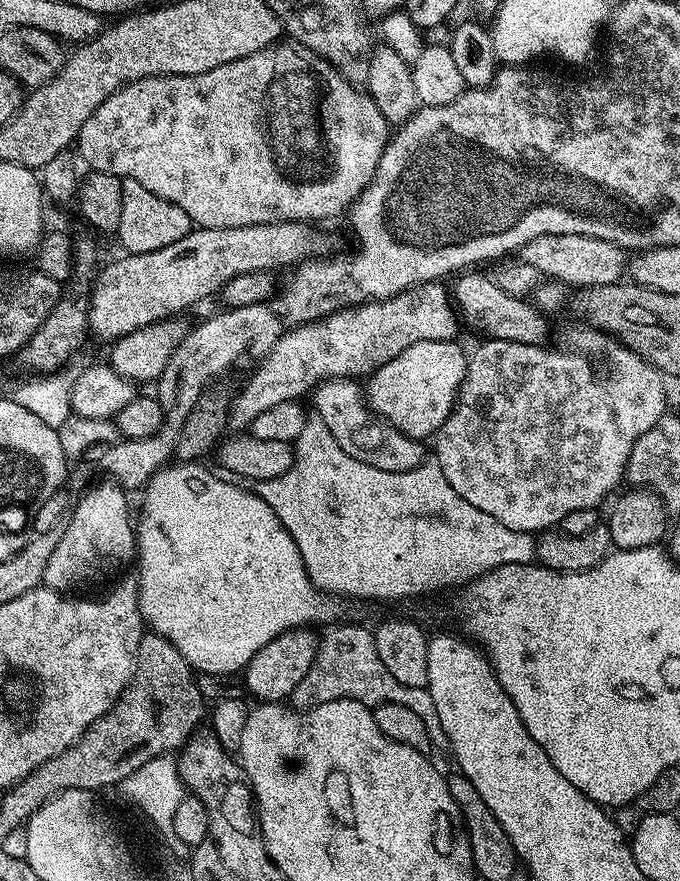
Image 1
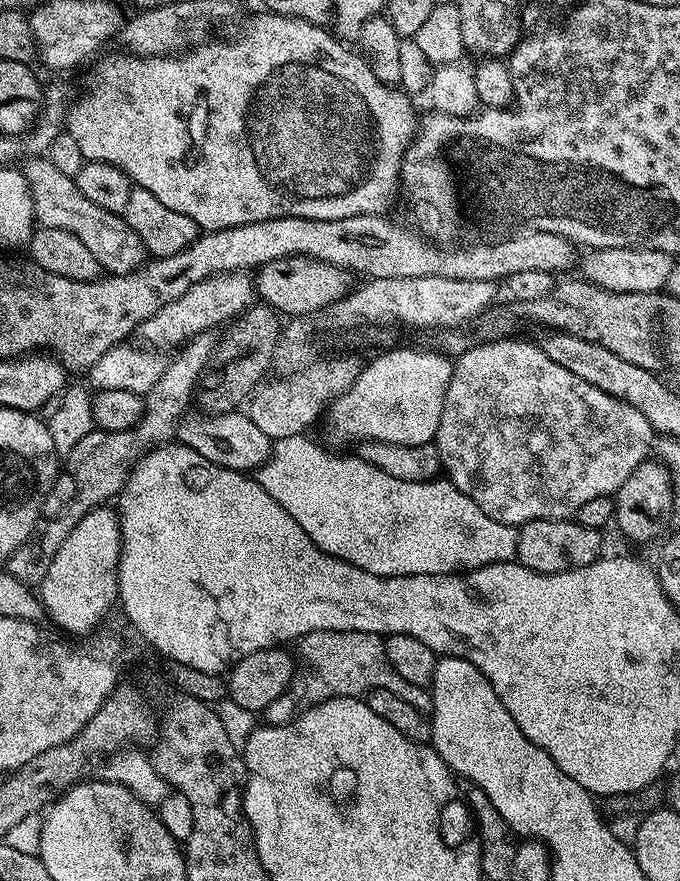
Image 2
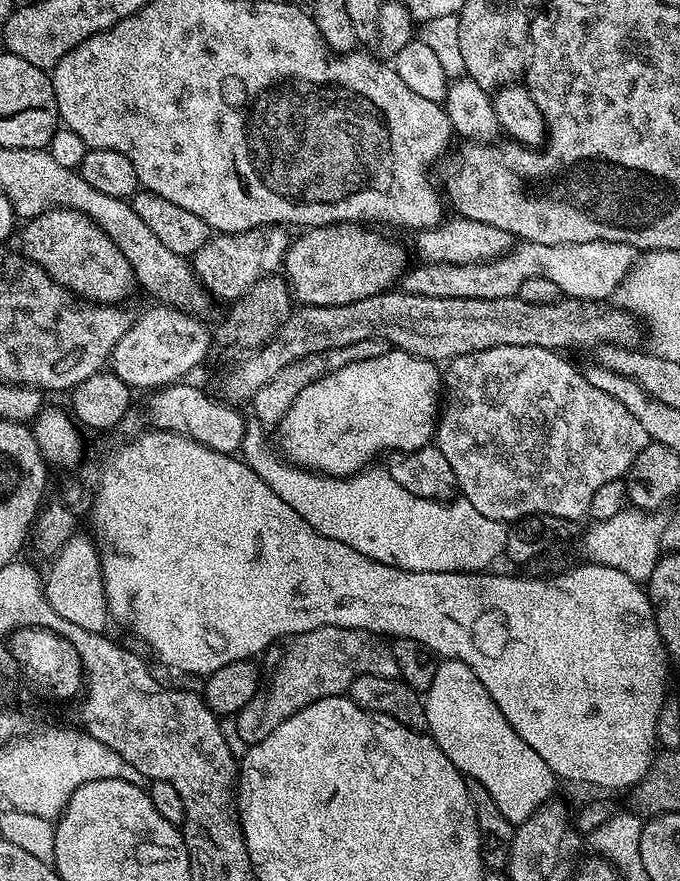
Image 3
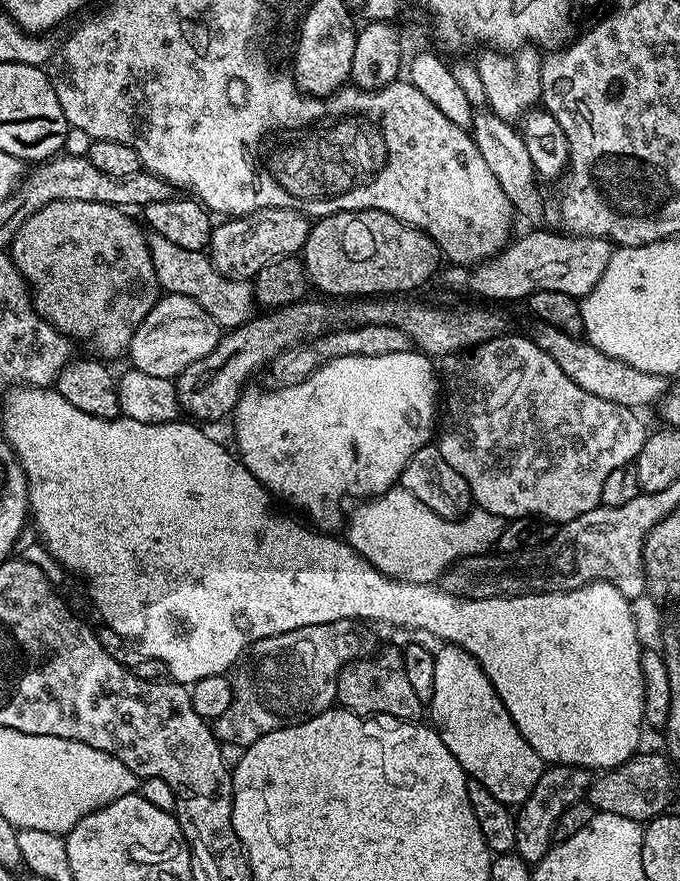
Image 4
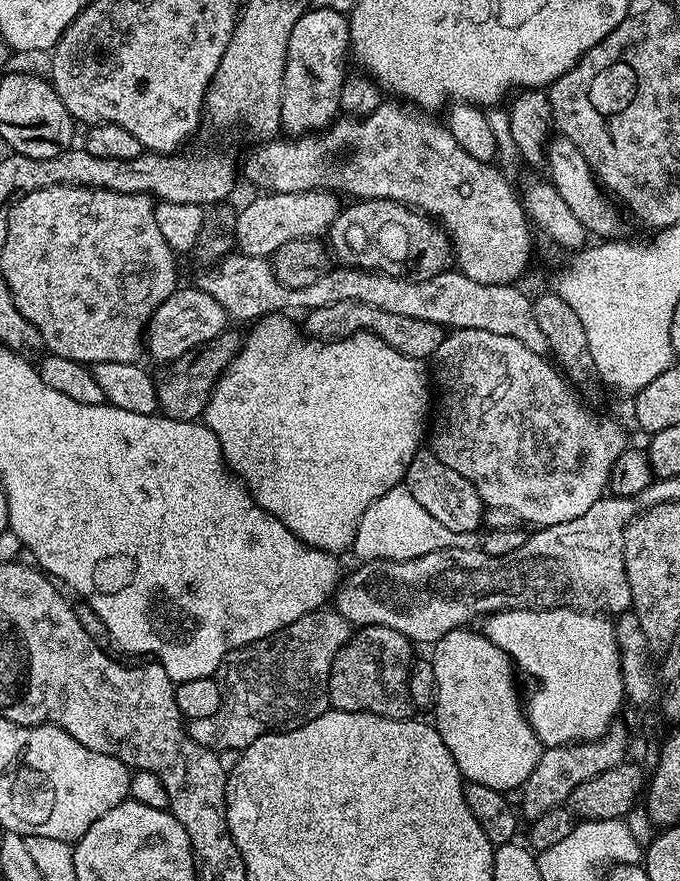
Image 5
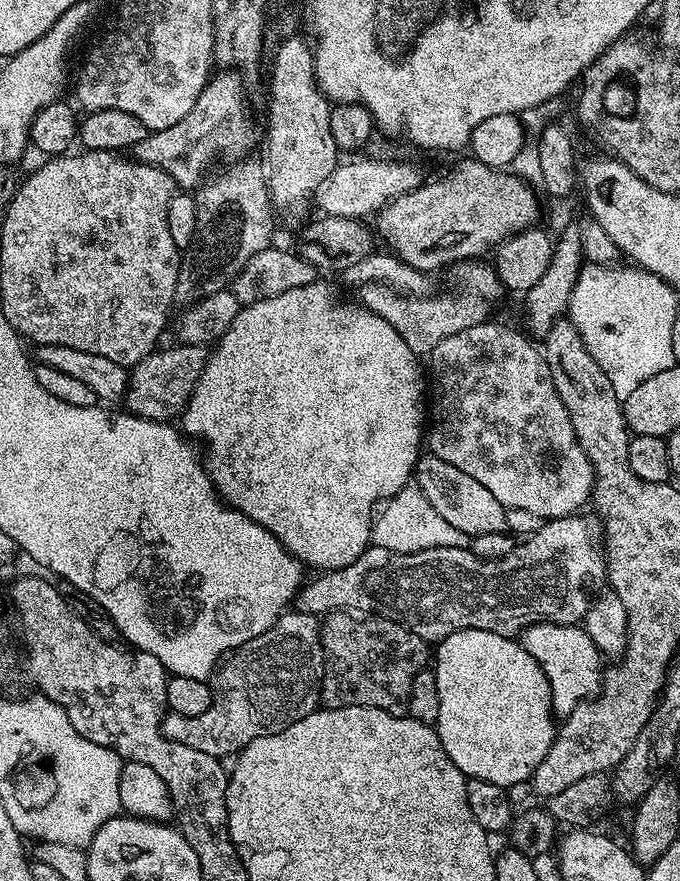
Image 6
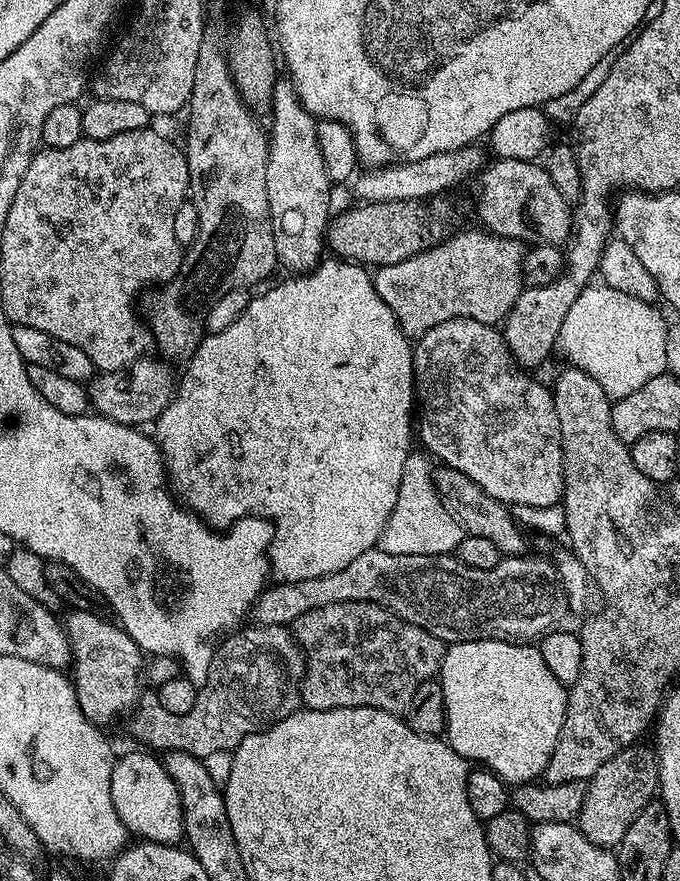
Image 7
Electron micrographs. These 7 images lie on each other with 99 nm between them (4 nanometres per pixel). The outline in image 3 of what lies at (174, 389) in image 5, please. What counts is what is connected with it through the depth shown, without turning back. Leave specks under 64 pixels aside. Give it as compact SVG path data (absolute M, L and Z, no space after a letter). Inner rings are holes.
M389 290L370 298L358 298L358 302L346 302L346 306L306 304L297 307L271 340L267 340L257 352L243 357L233 367L237 368L221 382L219 395L233 406L247 405L254 394L258 394L258 390L262 390L262 386L266 386L266 382L270 382L270 378L274 378L286 366L319 352L334 350L338 346L354 346L354 342L367 340L384 340L393 349L416 356L419 360L447 362L462 354L474 354L494 346L538 346L553 350L584 347L590 350L601 344L613 344L618 348L635 349L639 340L642 340L642 328L623 308L608 302L562 298L558 302L539 304L522 302L519 294L506 298L430 298L403 290Z

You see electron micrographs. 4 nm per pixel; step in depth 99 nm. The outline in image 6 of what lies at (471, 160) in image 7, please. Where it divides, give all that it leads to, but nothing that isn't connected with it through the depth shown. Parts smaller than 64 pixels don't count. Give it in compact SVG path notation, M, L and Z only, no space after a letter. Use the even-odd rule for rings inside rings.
M352 158L349 164L344 162L337 163L335 170L330 174L330 178L326 178L326 182L322 182L316 187L316 194L314 197L314 204L317 204L321 209L319 210L325 216L341 216L342 218L368 218L373 214L379 213L381 208L384 208L394 198L402 198L402 194L410 194L410 190L419 188L422 183L422 177L416 173L416 168L412 164L403 164L400 160L356 160L360 158Z

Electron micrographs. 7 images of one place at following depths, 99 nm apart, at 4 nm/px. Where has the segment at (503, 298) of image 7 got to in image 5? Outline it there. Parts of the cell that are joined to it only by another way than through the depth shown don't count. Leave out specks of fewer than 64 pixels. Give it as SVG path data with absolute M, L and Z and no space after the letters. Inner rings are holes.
M334 302L334 306L322 306L311 309L308 316L302 323L302 328L309 337L319 338L321 341L345 340L348 336L353 336L359 332L369 332L382 342L394 346L406 358L427 361L438 350L438 346L443 342L446 335L445 329L438 324L422 322L414 318L402 318L398 314L386 314L386 310L378 310L378 306L370 306L362 302Z

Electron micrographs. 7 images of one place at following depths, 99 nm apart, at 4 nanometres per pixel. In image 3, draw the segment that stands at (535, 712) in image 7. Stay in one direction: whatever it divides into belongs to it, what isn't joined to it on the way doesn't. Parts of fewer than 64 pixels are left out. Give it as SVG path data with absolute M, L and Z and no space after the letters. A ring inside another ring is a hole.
M441 659L436 666L434 682L423 697L423 702L428 723L427 735L432 737L432 741L440 747L442 754L446 754L446 758L450 758L450 762L454 762L456 769L464 773L468 780L477 780L482 782L482 786L486 786L486 794L494 798L494 806L502 810L504 817L513 826L530 818L538 811L541 804L547 804L555 797L552 795L556 792L558 777L552 773L550 766L546 766L546 762L542 762L540 755L534 754L534 750L530 750L530 746L526 746L526 742L518 738L510 722L506 722L506 714L498 710L494 698L486 694L486 686L478 682L470 666L457 660Z

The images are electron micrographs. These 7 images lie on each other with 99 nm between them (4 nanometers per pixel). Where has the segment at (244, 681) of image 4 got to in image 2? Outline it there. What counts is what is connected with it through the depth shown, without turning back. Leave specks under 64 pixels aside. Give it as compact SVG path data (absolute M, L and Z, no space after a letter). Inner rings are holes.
M311 632L300 637L294 648L294 656L296 661L290 686L262 713L269 725L289 724L306 710L335 696L360 698L374 688L398 694L398 698L410 702L410 706L422 713L432 711L431 691L413 686L406 682L406 678L401 678L394 666L390 666L390 658L386 658L384 640L372 632Z

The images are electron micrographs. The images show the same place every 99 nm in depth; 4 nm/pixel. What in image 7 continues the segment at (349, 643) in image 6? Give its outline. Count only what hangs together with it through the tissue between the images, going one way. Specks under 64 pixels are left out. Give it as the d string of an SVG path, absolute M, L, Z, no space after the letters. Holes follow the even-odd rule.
M334 602L330 606L310 610L290 625L290 631L304 653L300 698L308 710L377 708L397 714L407 713L414 690L439 673L446 651L445 641L371 602Z

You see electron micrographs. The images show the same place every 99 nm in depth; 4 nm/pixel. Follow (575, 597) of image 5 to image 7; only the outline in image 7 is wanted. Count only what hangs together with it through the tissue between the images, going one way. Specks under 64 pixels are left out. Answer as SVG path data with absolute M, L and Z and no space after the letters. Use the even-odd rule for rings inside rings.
M379 547L366 554L358 554L350 566L342 566L334 574L322 574L322 578L306 578L306 582L286 584L276 582L261 594L255 605L255 615L261 624L282 624L290 626L302 614L330 606L334 602L371 602L434 634L448 644L462 640L511 640L513 642L536 642L559 629L564 615L569 615L568 596L556 575L556 566L547 555L509 555L501 558L494 570L474 570L466 566L455 555L427 556L426 554L386 554Z

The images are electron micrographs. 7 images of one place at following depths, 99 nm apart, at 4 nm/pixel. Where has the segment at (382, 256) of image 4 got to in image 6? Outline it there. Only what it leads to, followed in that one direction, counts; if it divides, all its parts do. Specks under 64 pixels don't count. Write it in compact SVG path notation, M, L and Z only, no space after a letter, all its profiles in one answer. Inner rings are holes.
M467 158L458 161L441 180L433 184L421 183L419 188L410 190L410 194L402 194L402 198L391 200L375 217L374 232L379 239L381 236L388 243L385 244L387 251L395 254L399 260L417 268L419 272L435 274L439 268L447 269L459 262L483 257L488 247L489 251L500 241L533 227L540 216L540 200L536 192L533 185L511 170L491 168L476 159Z

